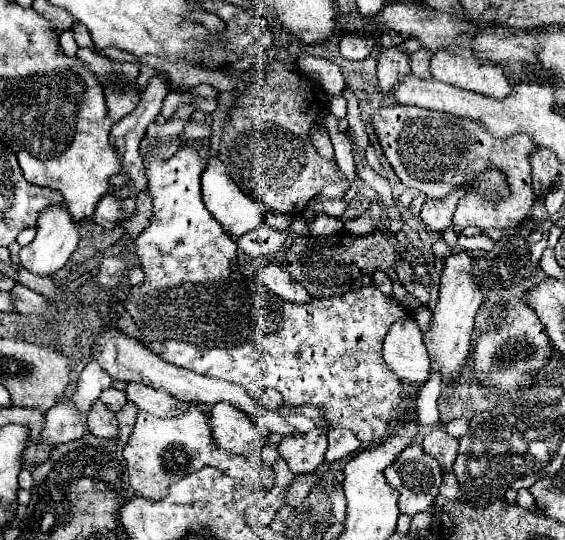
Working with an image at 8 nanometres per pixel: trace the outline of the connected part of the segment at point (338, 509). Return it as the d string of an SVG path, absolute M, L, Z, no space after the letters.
M335 484L331 490L331 504L333 504L333 514L337 518L337 522L345 520L345 494L341 484Z

